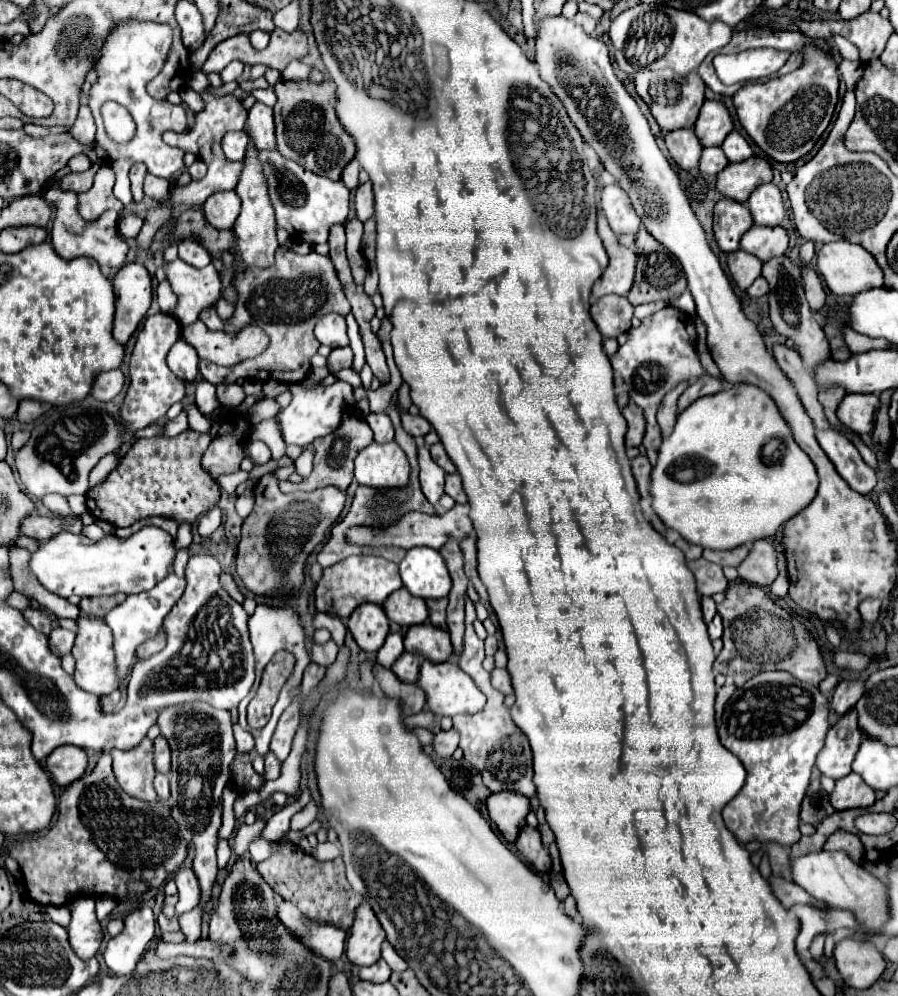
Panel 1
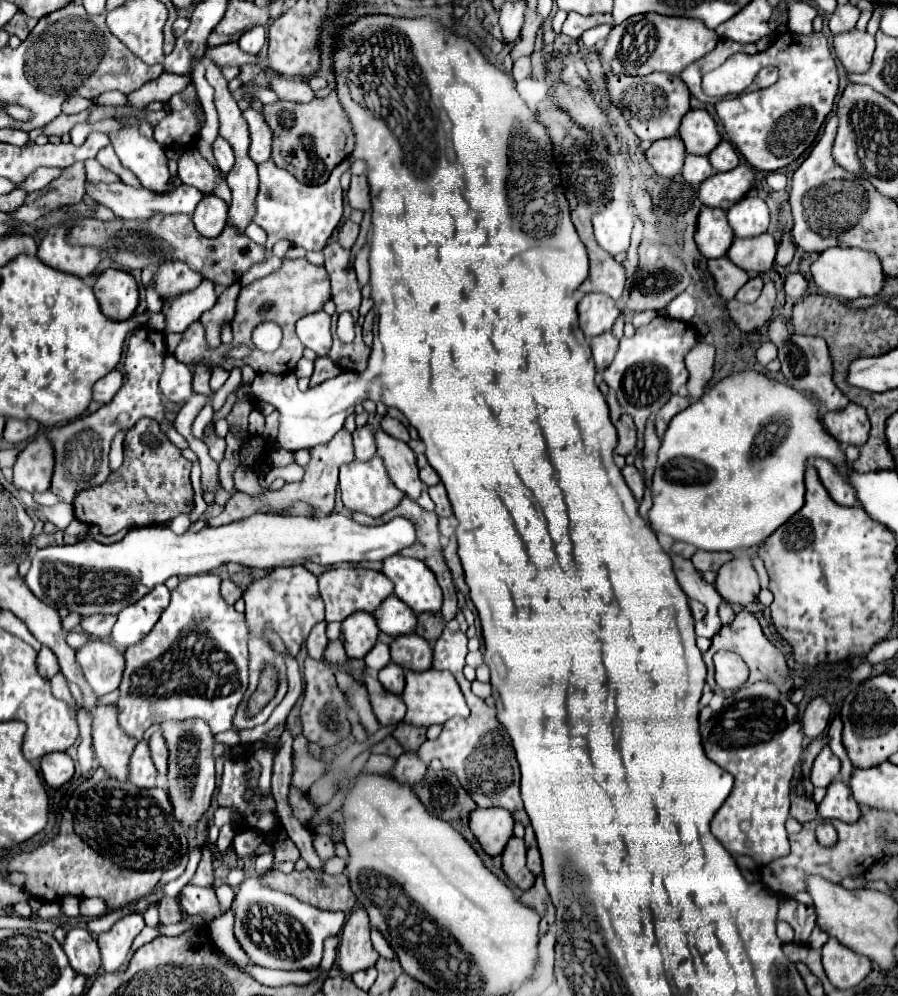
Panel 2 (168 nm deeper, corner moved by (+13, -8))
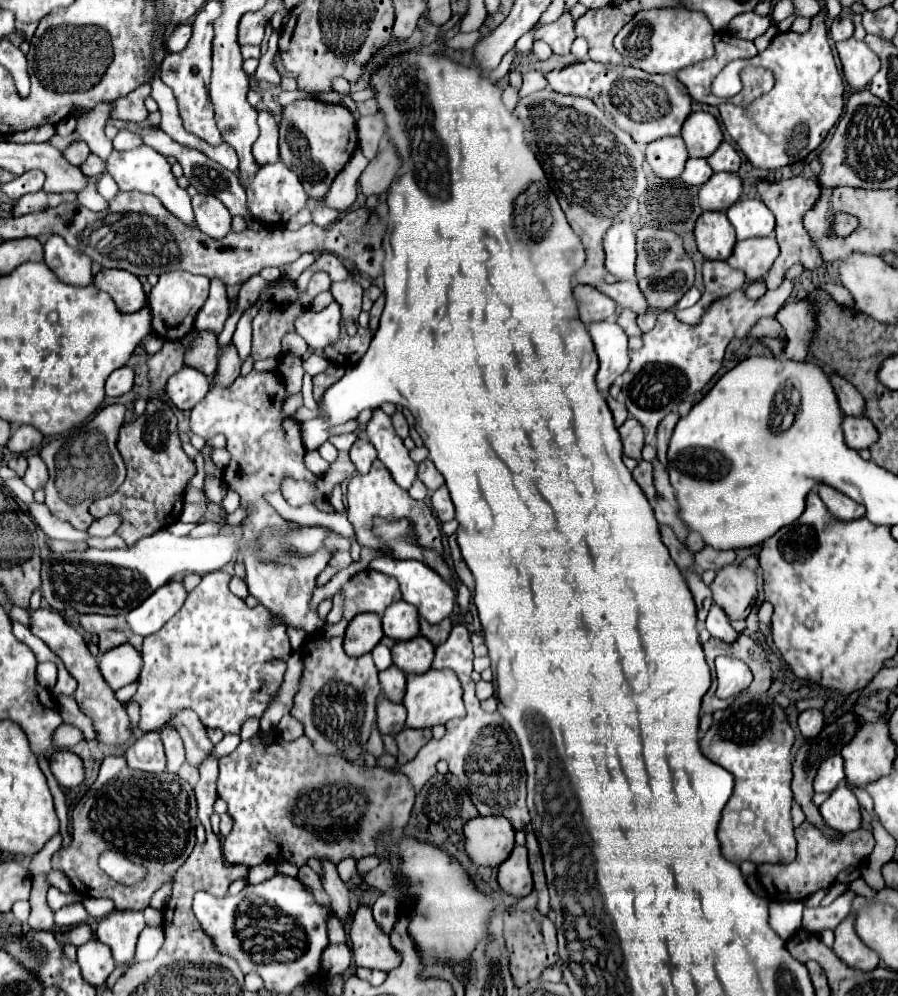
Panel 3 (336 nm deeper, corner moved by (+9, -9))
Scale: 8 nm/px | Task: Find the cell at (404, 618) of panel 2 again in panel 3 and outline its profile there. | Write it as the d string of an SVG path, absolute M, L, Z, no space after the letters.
M396 601L382 615L384 633L394 641L408 641L420 633L418 611L406 601Z

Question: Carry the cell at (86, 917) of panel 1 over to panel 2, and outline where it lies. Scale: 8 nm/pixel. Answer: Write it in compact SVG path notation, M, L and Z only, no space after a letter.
M74 928L68 932L64 942L64 952L76 974L96 976L100 970L100 950L96 938L88 930Z

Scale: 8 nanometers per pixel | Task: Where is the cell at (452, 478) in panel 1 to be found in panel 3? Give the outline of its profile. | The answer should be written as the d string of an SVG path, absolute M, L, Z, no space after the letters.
M442 485L438 491L432 493L432 507L436 511L436 517L444 523L454 519L454 503L450 499L450 493L446 489L446 485Z

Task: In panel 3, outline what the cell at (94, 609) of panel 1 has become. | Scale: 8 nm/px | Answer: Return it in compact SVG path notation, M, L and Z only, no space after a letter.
M108 631L108 633L102 633L102 635L98 637L98 647L100 647L100 651L108 651L108 649L118 647L118 645L122 645L122 643L126 643L126 633L124 633L124 631Z

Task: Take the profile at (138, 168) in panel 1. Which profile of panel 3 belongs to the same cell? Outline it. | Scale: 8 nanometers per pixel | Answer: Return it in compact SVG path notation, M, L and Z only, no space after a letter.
M90 153L90 155L88 155L88 159L86 159L86 163L84 163L80 169L82 169L82 173L84 173L84 175L94 177L94 175L102 175L102 173L106 171L106 163L104 163L98 155Z

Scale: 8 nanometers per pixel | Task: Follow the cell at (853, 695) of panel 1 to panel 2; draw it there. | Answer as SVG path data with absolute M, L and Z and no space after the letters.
M814 698L804 714L802 714L802 732L808 736L808 738L818 738L820 734L826 732L828 728L828 722L830 722L830 706L824 698Z

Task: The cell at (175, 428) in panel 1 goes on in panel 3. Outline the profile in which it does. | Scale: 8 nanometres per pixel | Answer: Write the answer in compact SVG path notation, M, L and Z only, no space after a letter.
M230 343L226 349L222 349L220 353L220 363L218 363L218 371L212 377L212 387L228 387L230 383L234 383L234 379L240 375L240 359L236 353L236 347Z

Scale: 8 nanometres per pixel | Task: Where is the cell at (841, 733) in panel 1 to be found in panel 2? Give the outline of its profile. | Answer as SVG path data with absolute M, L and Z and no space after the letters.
M826 746L826 748L818 754L818 758L814 760L810 780L812 780L814 786L826 788L830 782L836 780L838 774L840 774L840 760L838 760L838 756Z

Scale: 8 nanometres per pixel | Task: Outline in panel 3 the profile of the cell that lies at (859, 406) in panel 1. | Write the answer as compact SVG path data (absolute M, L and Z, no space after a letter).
M848 415L842 421L842 429L844 429L844 437L846 437L848 447L852 447L852 449L868 449L878 439L876 427L866 417Z

